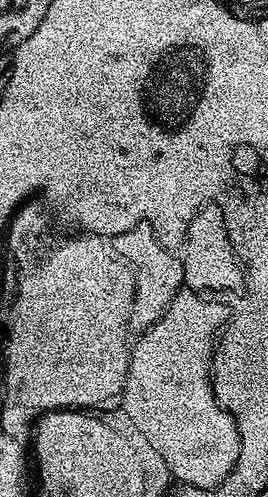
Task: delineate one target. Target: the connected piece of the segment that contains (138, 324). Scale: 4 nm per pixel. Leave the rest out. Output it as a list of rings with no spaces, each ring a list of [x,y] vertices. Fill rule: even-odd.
[[[139,224],[117,236],[109,236],[110,246],[130,266],[134,274],[136,296],[132,300],[132,309],[128,319],[129,333],[147,333],[164,317],[172,300],[184,288],[184,262],[173,249],[163,248],[156,233],[148,224]]]

